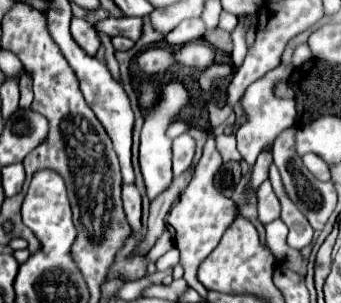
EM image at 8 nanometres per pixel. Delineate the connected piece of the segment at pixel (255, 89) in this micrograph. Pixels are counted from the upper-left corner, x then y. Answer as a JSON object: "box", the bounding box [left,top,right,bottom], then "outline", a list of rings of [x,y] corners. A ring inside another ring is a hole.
{"box":[236,65,297,165],"outline":[[[278,65],[276,69],[268,71],[268,75],[264,75],[264,77],[258,79],[256,83],[252,83],[252,85],[248,87],[248,91],[244,93],[242,107],[244,107],[246,115],[248,115],[248,121],[246,121],[244,125],[240,125],[236,139],[238,139],[238,149],[240,149],[242,157],[244,157],[250,165],[254,165],[254,161],[256,161],[256,157],[260,155],[262,147],[265,147],[268,143],[273,143],[276,137],[284,131],[286,127],[293,126],[297,119],[294,99],[282,99],[272,95],[272,87],[274,87],[278,81],[282,81],[282,79],[286,79],[286,69],[284,69],[282,65]]]}

